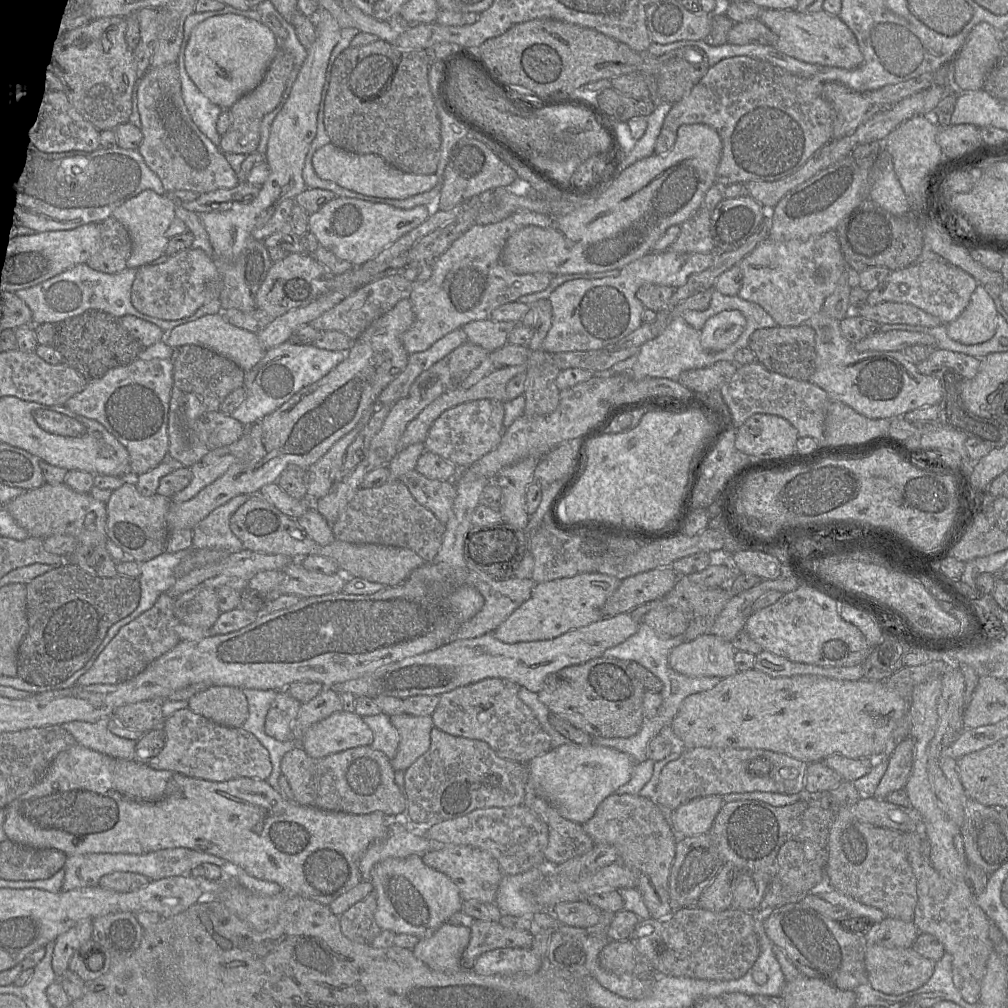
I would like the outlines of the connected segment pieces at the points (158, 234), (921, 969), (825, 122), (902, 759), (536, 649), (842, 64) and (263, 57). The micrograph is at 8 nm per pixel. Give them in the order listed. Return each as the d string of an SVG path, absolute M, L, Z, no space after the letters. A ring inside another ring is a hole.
M147 189L113 211L112 216L126 227L132 240L132 251L126 263L127 268L137 269L165 254L169 240L165 233L176 218L175 207L175 203L169 197Z
M867 945L865 968L871 986L882 993L900 995L923 986L933 975L935 962L918 954L911 948L887 948Z
M749 56L723 59L710 66L691 91L672 104L654 154L672 150L680 126L705 124L716 130L722 141L715 183L726 187L733 183L783 179L798 171L833 140L834 111L822 96L823 85L821 81L792 74Z
M911 737L897 742L886 756L887 770L881 778L874 796L885 799L887 795L899 789L903 789L911 773L914 754L914 740Z
M622 613L614 617L603 617L549 640L509 644L488 633L476 638L450 641L435 650L407 657L333 687L339 693L349 692L355 697L374 699L377 696L392 696L404 700L417 695L440 696L483 679L501 678L538 693L549 675L602 657L607 649L623 643L635 634L639 626L639 622L630 613Z
M763 9L759 20L777 36L774 47L793 58L844 69L854 69L863 62L855 35L838 15L831 15L823 10L801 13L795 9Z
M224 14L208 18L193 29L184 61L198 90L213 104L228 110L261 83L275 52L275 36L267 26L242 15Z

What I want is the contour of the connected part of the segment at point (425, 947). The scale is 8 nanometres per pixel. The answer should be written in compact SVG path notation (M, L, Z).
M444 923L432 935L420 939L412 951L432 970L454 972L461 969L461 957L469 941L469 928Z

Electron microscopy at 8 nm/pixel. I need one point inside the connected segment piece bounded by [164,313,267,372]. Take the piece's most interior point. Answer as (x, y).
(212, 331)

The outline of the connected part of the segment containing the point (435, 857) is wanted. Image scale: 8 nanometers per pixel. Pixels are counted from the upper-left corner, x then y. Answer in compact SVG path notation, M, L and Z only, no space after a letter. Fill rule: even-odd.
M435 844L435 849L424 854L422 860L428 867L447 875L458 887L463 901L495 903L504 874L498 861L490 853L464 845Z

